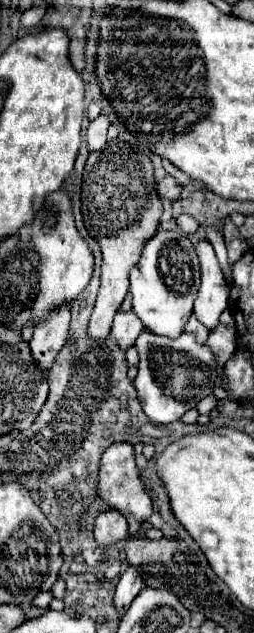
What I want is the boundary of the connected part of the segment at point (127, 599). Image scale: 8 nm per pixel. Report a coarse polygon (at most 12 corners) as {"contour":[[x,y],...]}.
{"contour":[[135,569],[119,577],[113,605],[123,615],[143,589]]}

